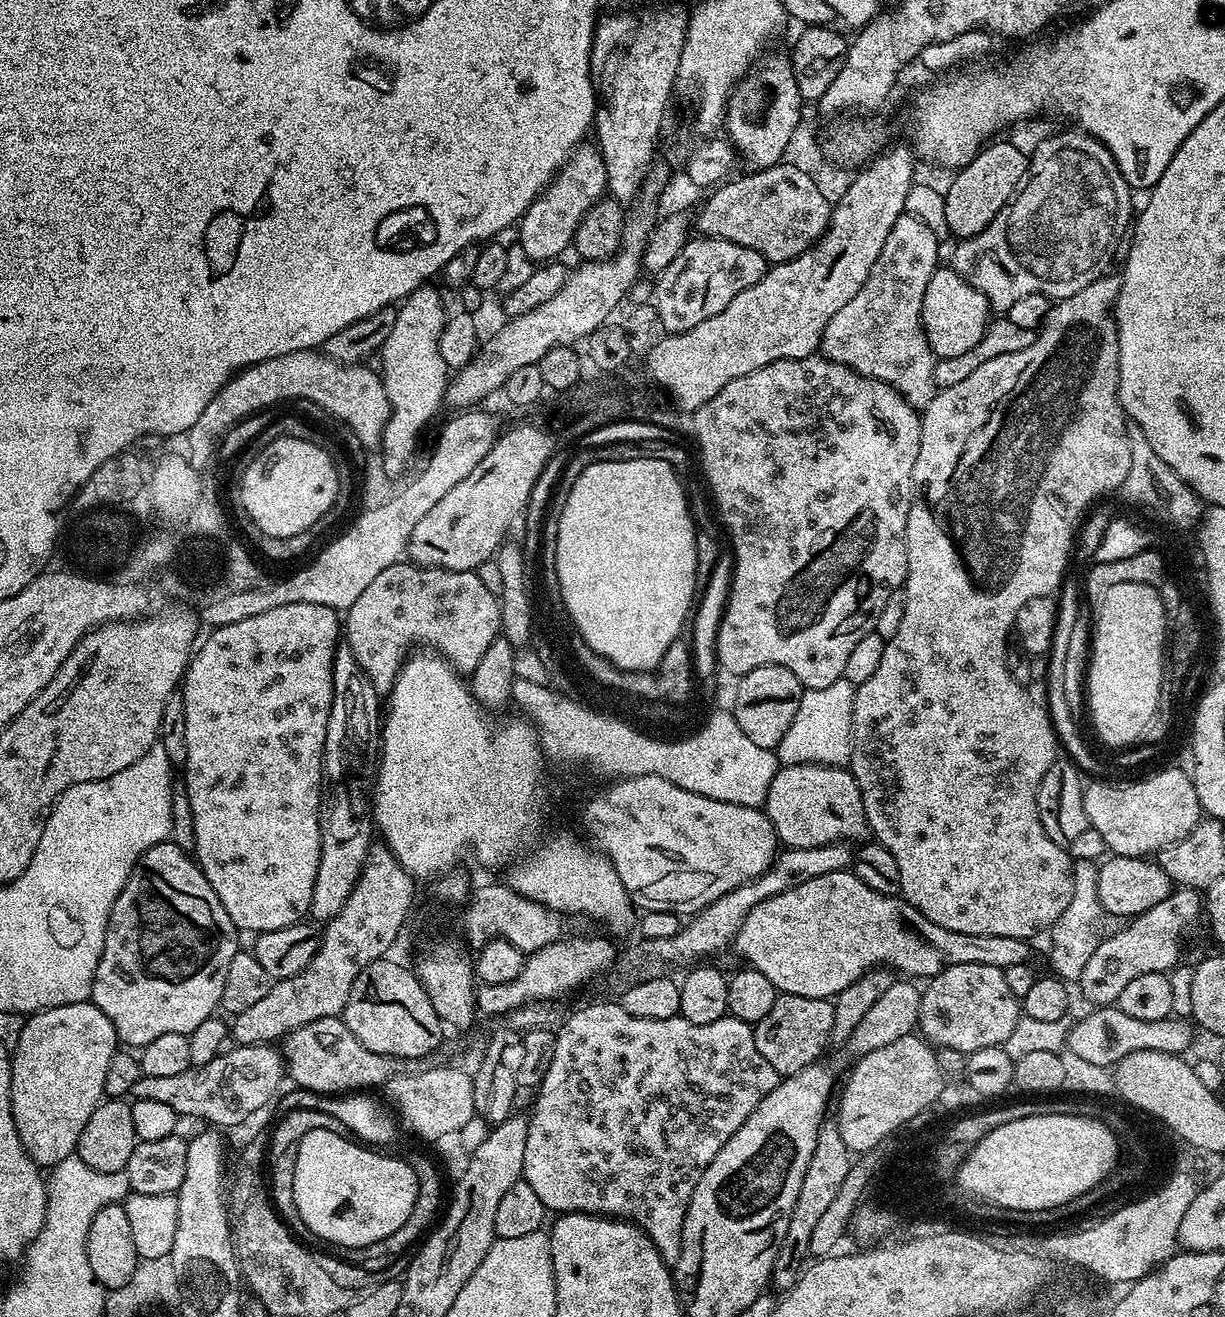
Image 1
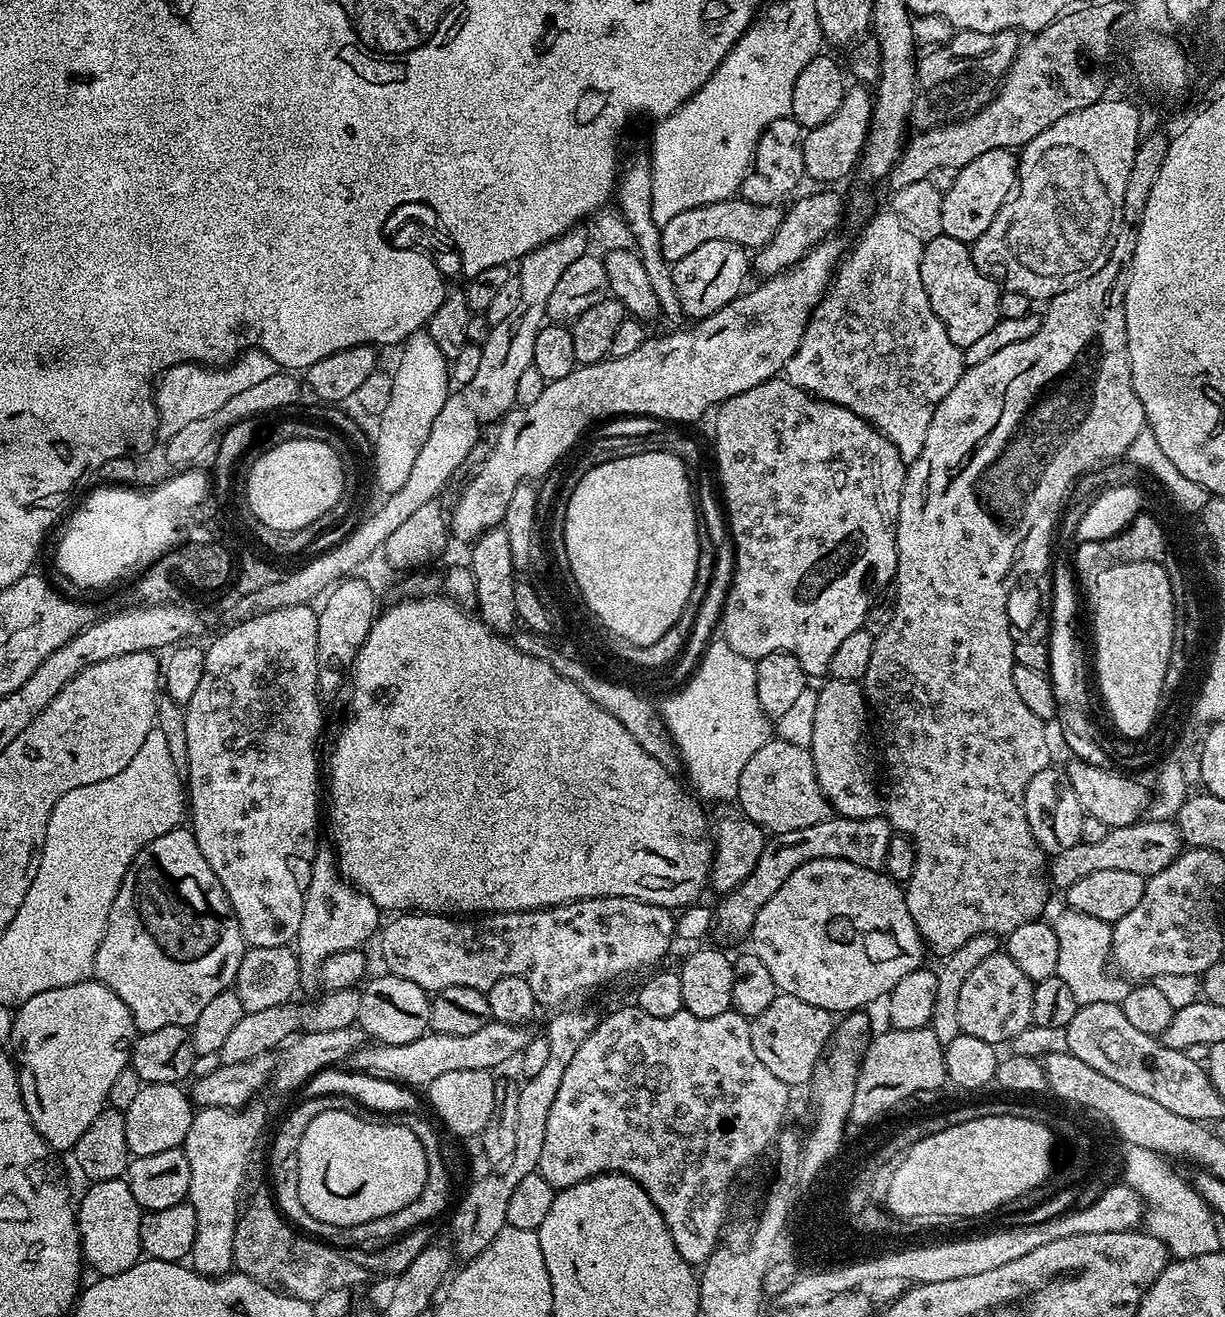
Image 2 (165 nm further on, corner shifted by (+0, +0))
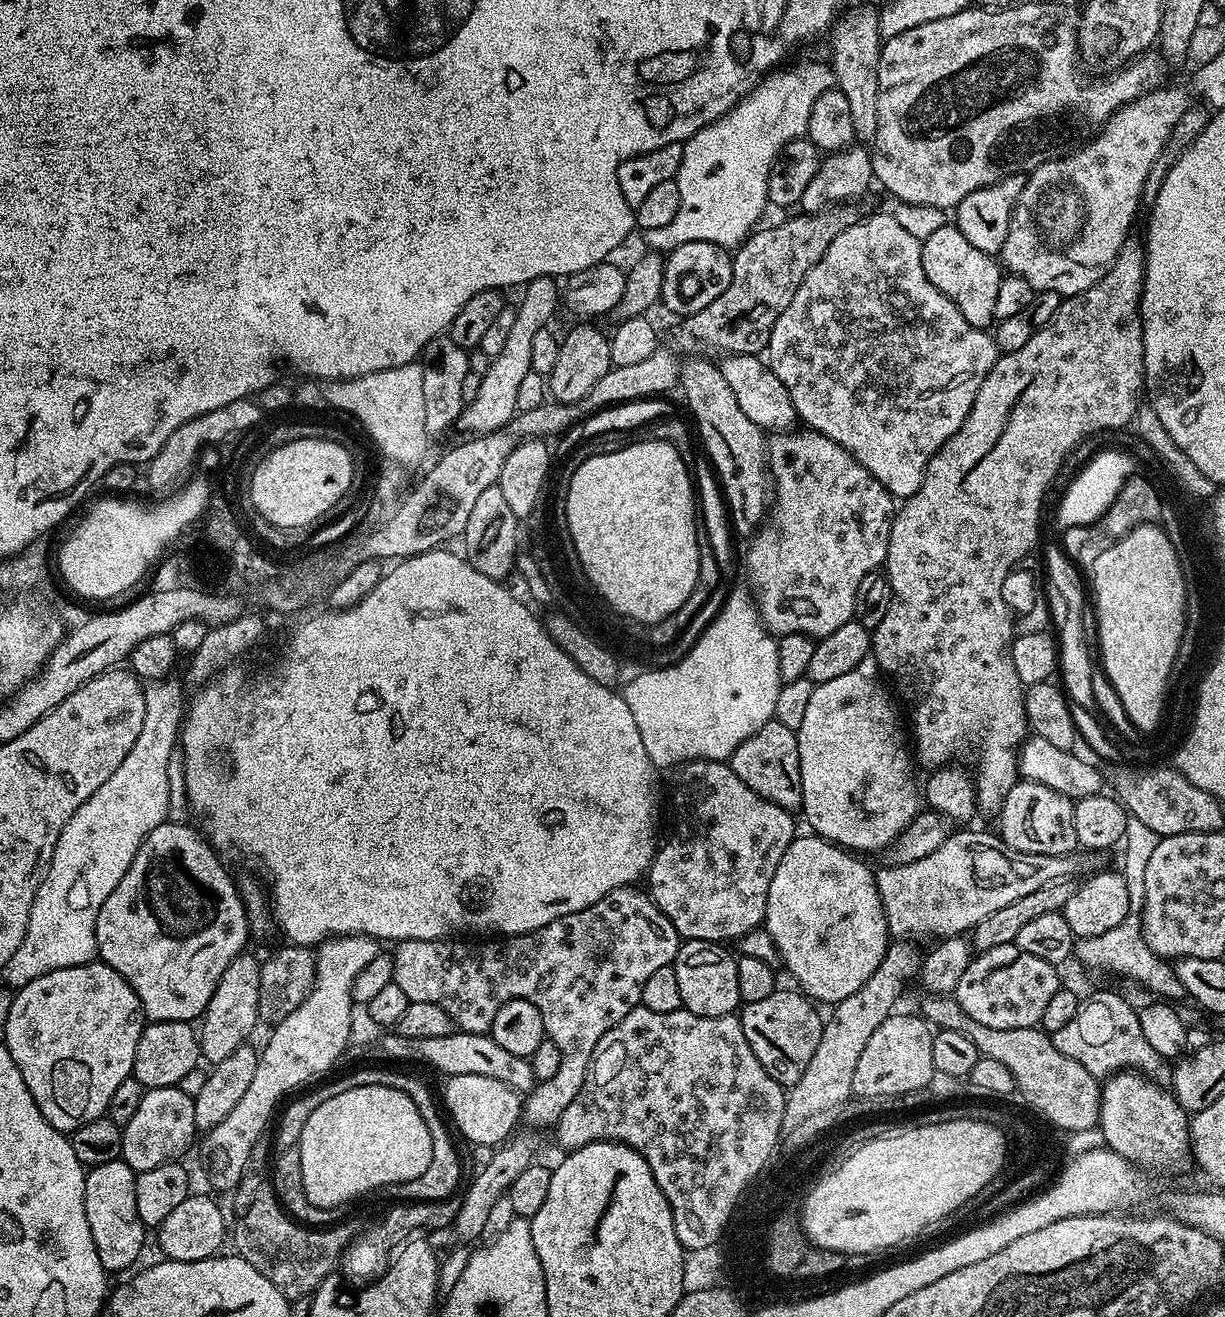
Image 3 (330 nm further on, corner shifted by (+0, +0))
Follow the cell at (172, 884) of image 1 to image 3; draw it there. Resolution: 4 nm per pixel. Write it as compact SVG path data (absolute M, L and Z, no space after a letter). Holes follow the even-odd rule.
M172 823L160 824L145 838L134 862L130 862L130 870L126 870L122 882L118 882L118 886L114 886L110 898L106 898L106 902L102 902L102 910L98 910L96 919L96 950L99 959L114 970L118 970L118 974L122 974L122 978L126 978L126 982L134 990L134 994L138 994L145 1017L149 1021L186 1020L192 1022L203 1017L206 1006L222 978L222 970L226 970L226 966L230 966L230 962L237 954L245 951L247 944L244 943L250 940L250 933L248 915L244 909L244 900L240 896L237 881L235 879L232 881L231 874L224 869L223 862L216 857L219 856L217 849L213 848L195 827L192 829L188 824Z

